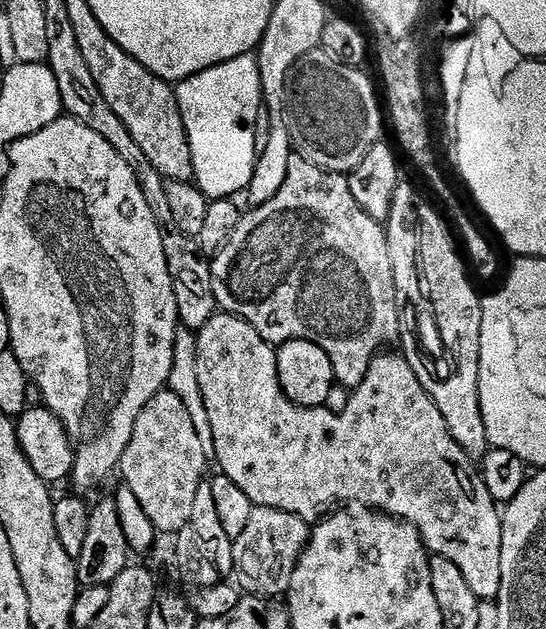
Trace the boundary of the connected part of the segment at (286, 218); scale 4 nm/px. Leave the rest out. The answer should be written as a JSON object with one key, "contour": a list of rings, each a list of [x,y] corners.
{"contour":[[[299,153],[290,157],[290,169],[286,169],[286,181],[282,181],[282,189],[270,197],[270,201],[263,203],[261,207],[252,207],[248,212],[241,214],[240,224],[234,229],[233,235],[226,245],[211,260],[212,284],[214,285],[214,297],[216,306],[221,312],[242,317],[254,329],[258,329],[260,336],[268,343],[277,342],[279,337],[291,337],[293,339],[305,339],[330,357],[330,365],[336,374],[336,383],[341,387],[354,389],[366,377],[373,359],[381,349],[388,349],[400,337],[400,307],[396,303],[396,286],[394,285],[394,269],[390,261],[390,245],[385,224],[381,220],[370,217],[358,201],[354,201],[354,193],[350,193],[350,185],[343,174],[335,171],[323,171],[318,165],[306,161]]]}

